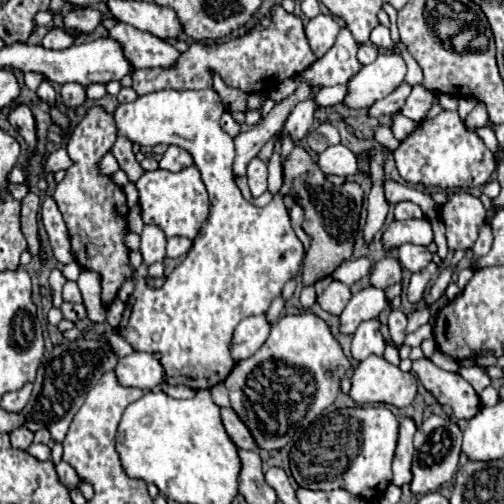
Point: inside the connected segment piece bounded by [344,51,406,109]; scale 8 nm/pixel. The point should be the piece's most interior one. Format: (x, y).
(375, 81)

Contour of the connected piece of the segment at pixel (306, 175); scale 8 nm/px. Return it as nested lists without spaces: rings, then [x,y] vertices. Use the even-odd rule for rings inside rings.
[[[296,145],[294,151],[282,161],[282,173],[284,183],[280,193],[290,195],[304,209],[302,229],[310,235],[312,245],[302,263],[302,283],[312,285],[332,275],[340,267],[340,263],[352,257],[362,209],[362,189],[358,183],[332,185],[320,171],[318,163],[300,145]]]

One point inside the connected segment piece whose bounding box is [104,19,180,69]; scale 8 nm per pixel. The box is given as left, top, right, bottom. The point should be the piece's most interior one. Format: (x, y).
(145, 50)

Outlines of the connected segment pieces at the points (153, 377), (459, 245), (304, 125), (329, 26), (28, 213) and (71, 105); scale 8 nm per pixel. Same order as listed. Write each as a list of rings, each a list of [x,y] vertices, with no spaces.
[[[132,353],[128,357],[118,359],[114,369],[118,383],[124,387],[138,387],[138,389],[152,389],[154,385],[162,383],[162,367],[154,355],[148,353]]]
[[[454,193],[450,201],[442,205],[440,213],[446,225],[447,244],[452,251],[456,249],[472,249],[480,225],[486,217],[486,209],[482,207],[480,199],[468,193]]]
[[[314,99],[300,101],[300,103],[294,107],[294,111],[290,113],[290,117],[288,117],[286,125],[284,125],[284,131],[286,131],[294,141],[300,141],[300,139],[306,137],[308,131],[312,129],[314,111],[316,111]]]
[[[318,15],[310,19],[310,23],[306,25],[306,37],[316,59],[322,59],[334,47],[338,33],[340,25],[330,15]]]
[[[24,199],[22,205],[22,231],[24,237],[28,239],[28,251],[32,255],[36,255],[40,251],[40,241],[38,241],[38,215],[40,215],[40,203],[36,203],[36,199]]]
[[[66,83],[66,85],[62,85],[60,95],[62,95],[62,103],[64,103],[66,109],[76,109],[76,107],[86,103],[86,91],[78,83]]]

